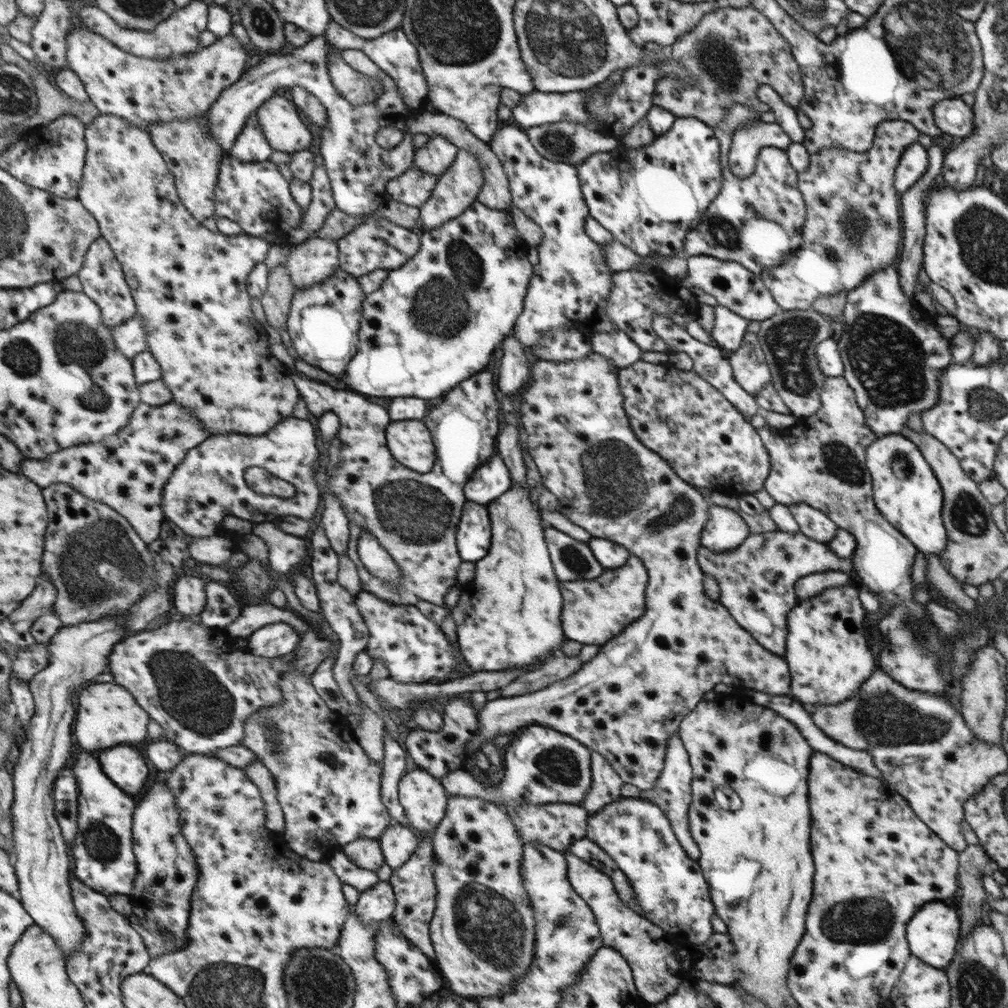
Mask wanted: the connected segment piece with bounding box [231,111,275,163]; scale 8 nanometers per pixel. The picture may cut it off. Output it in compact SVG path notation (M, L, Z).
M256 111L242 131L231 155L244 162L267 162L274 152L275 149L268 140L267 134L264 133L258 111Z

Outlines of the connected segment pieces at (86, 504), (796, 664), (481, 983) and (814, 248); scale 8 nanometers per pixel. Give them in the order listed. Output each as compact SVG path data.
M66 483L49 486L44 493L51 511L44 571L60 591L53 612L60 615L65 626L126 613L158 589L156 562L150 545L126 516Z
M838 586L826 589L819 596L802 599L790 609L787 616L786 652L782 656L789 664L791 671L791 692L789 696L797 699L802 706L812 711L812 705L830 705L848 700L856 696L863 688L864 681L872 676L876 662L872 652L868 650L868 642L864 638L864 608L858 600L858 588Z
M451 796L448 798L447 816L444 817L442 824L431 836L432 842L436 842L436 878L440 878L440 910L436 911L436 922L431 922L431 939L435 947L435 959L438 962L440 971L451 985L453 994L470 1001L489 997L502 997L503 994L512 994L515 992L515 984L522 981L528 975L535 954L535 924L534 909L530 905L528 893L522 883L520 875L520 866L522 866L522 852L524 852L523 838L516 830L514 820L500 804L492 801L488 802L481 798L472 798L466 796Z
M884 120L874 132L874 145L866 153L852 154L832 148L811 156L808 169L798 173L799 189L806 202L807 216L803 242L782 265L764 269L759 275L772 299L784 311L811 308L819 298L846 294L862 285L876 270L894 265L902 240L900 208L894 192L894 168L904 150L918 140L918 127L905 120Z

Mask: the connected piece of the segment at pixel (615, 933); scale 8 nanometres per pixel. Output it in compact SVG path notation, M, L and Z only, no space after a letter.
M566 850L564 854L569 863L572 886L590 904L598 919L599 930L603 935L603 947L615 948L627 959L631 970L634 971L640 997L644 998L647 1006L663 1002L665 996L673 994L682 979L688 977L688 972L680 968L681 964L676 958L676 949L670 942L665 942L666 932L646 917L630 909L618 896L614 883L608 875L584 862L569 850Z

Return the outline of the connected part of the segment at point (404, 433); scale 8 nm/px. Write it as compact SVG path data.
M404 420L404 422L392 422L392 430L388 430L387 442L391 454L407 466L410 472L424 474L434 468L438 458L435 440L430 436L432 436L431 432L426 430L426 426L420 420Z

